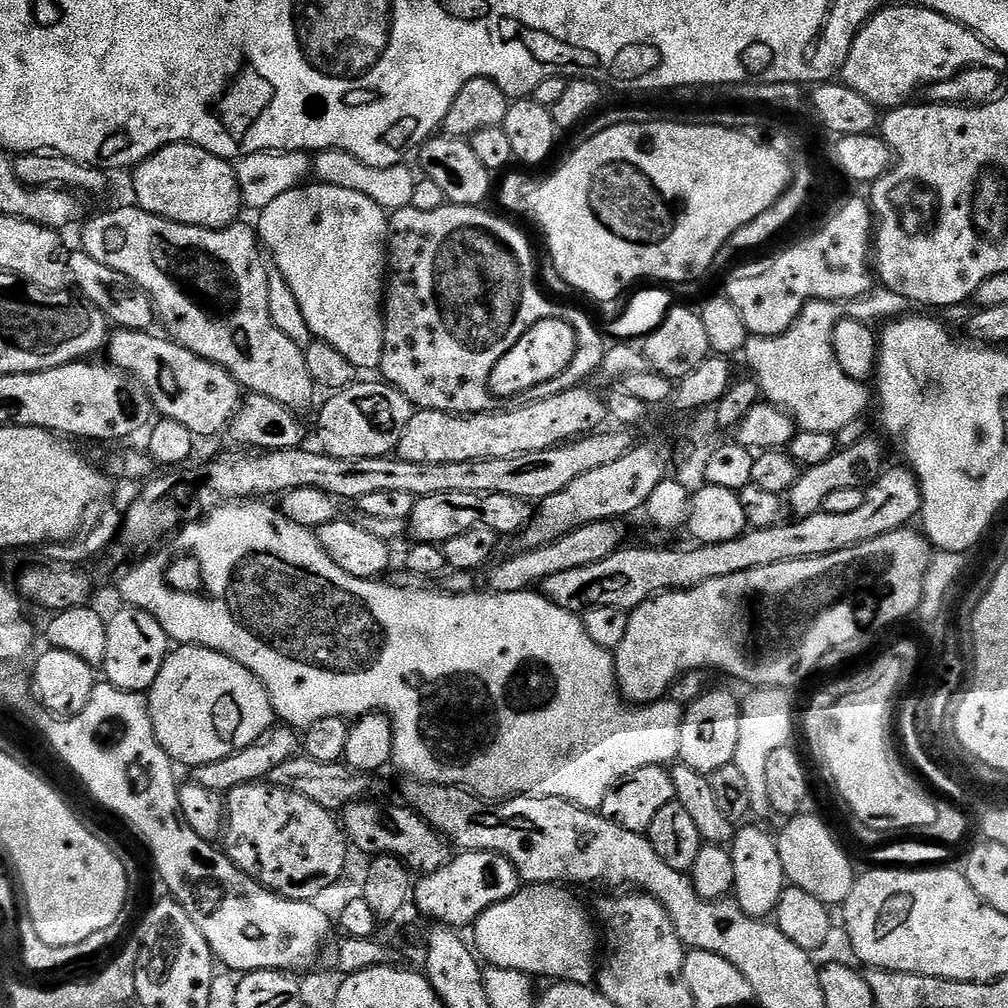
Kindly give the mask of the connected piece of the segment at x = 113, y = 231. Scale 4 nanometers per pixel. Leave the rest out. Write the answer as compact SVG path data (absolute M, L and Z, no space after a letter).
M138 206L131 207L121 212L104 212L92 221L89 219L80 236L84 243L82 251L90 254L94 262L102 262L102 266L110 266L110 270L118 270L118 274L126 274L126 278L138 282L138 286L150 294L159 327L164 327L163 331L186 350L225 368L240 383L241 389L274 398L274 402L282 402L282 406L293 410L306 407L318 389L312 383L310 370L306 370L304 348L296 345L272 321L272 300L268 297L269 265L262 255L257 229L247 228L244 222L234 223L229 228L186 226L150 214Z

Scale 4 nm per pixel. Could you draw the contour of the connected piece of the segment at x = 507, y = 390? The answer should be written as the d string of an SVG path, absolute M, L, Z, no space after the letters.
M544 319L532 327L501 358L490 374L491 393L497 399L508 399L552 381L573 361L577 350L577 335L573 328L562 319Z

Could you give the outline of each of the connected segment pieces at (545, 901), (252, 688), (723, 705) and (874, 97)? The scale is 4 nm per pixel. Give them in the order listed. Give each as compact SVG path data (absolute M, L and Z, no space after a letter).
M529 884L506 898L506 902L490 906L474 925L475 951L494 968L518 970L533 978L545 976L548 982L591 985L598 976L598 932L594 924L592 929L583 906L568 892L571 891L567 887L555 884Z
M196 644L176 646L169 651L162 662L162 670L158 670L158 678L154 678L146 695L156 740L177 765L195 766L218 762L218 758L226 758L258 742L258 738L266 735L274 724L272 699L257 676L232 656L200 648Z
M709 687L692 704L684 708L682 738L680 739L679 763L690 766L690 770L710 773L718 766L726 766L736 759L738 730L740 729L740 705L732 692L724 688Z
M892 2L860 27L838 76L854 94L862 94L877 109L898 108L911 101L920 87L948 80L963 68L996 68L995 55L960 56L960 47L972 37L965 24L954 22L932 8L921 8L916 2L900 5Z

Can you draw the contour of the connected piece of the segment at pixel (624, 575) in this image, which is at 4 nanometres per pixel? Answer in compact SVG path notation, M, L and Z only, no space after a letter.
M885 467L880 477L866 489L862 506L850 514L815 512L809 516L789 519L769 528L748 528L730 542L692 546L696 548L628 548L594 562L594 566L582 566L578 570L562 570L562 574L550 574L542 585L543 595L567 612L583 613L585 608L614 606L631 610L644 604L662 592L675 592L693 588L710 578L726 578L726 574L742 574L742 570L758 570L758 566L774 566L778 562L790 562L802 558L814 558L822 554L834 554L870 538L878 538L887 532L906 528L920 514L920 483L912 469Z

